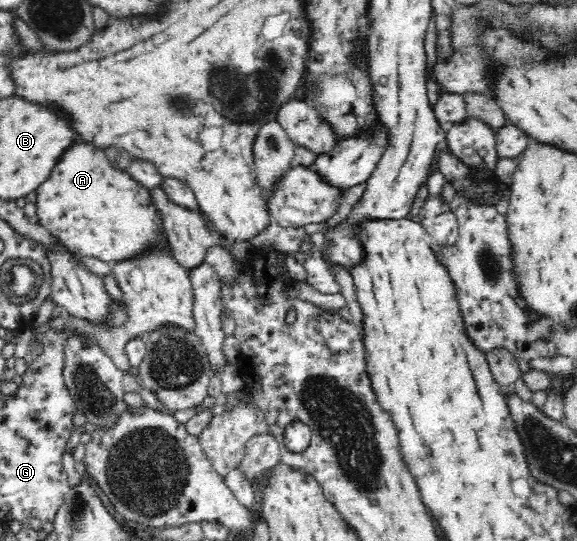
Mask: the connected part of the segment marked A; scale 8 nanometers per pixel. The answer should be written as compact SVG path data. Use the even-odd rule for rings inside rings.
M72 144L60 153L51 173L38 185L32 198L36 204L36 222L56 236L64 248L80 252L85 256L94 256L110 264L124 257L134 257L150 246L167 240L156 207L152 205L149 189L134 180L126 170L114 168L103 149L92 144Z

